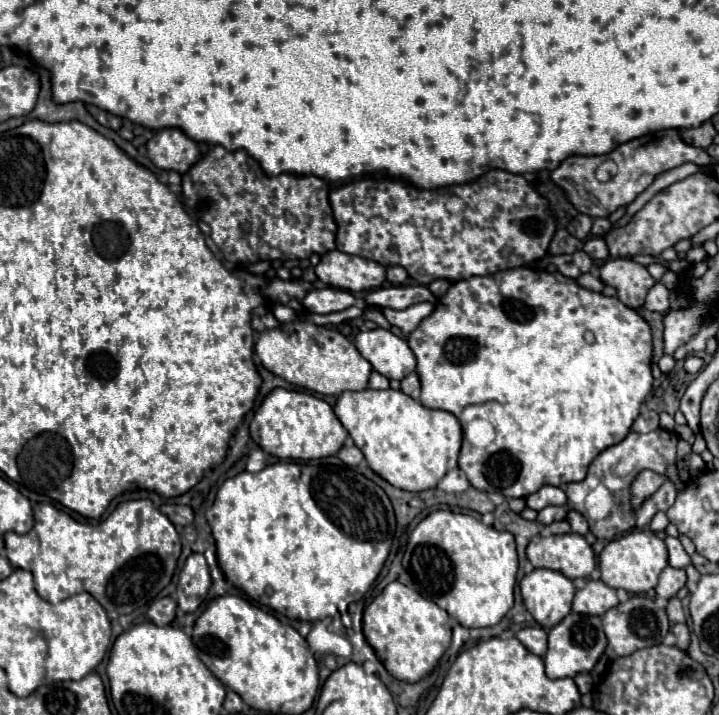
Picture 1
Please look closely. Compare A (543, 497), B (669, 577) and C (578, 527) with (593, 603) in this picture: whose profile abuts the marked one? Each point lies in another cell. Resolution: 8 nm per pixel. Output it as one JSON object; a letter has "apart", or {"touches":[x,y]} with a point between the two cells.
{"A":"apart","B":"apart","C":"apart"}

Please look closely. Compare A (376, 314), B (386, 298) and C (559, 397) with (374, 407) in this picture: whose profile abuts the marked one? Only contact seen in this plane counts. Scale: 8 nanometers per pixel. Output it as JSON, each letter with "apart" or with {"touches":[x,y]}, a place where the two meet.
{"A":"apart","B":"apart","C":{"touches":[443,410]}}

